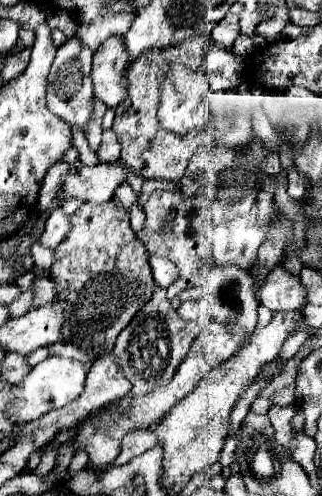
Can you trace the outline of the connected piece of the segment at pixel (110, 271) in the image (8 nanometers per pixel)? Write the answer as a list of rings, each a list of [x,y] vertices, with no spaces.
[[[109,200],[105,204],[81,204],[75,214],[71,214],[71,232],[65,236],[65,240],[55,248],[55,260],[49,270],[49,278],[57,284],[57,300],[65,302],[63,314],[63,338],[65,342],[77,344],[85,350],[85,354],[91,354],[93,358],[99,358],[113,350],[117,336],[121,330],[137,316],[137,312],[151,300],[153,292],[157,290],[157,284],[151,274],[149,266],[149,254],[143,246],[143,242],[135,236],[129,224],[129,214],[117,200]]]

